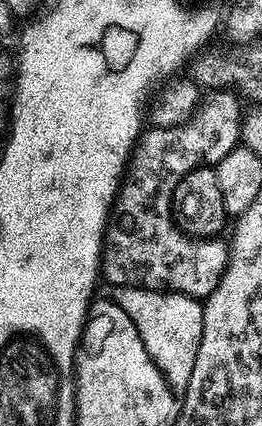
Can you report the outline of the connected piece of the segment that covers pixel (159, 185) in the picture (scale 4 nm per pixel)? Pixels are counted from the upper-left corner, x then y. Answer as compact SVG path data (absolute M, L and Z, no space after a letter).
M211 90L211 93L206 93L205 99L200 103L196 113L194 116L191 117L191 122L189 124L183 124L180 128L156 128L154 126L148 127L146 131L142 133L142 136L139 139L139 143L136 145L134 152L131 154L131 159L127 165L126 173L123 177L123 183L119 185L119 195L115 198L115 203L111 209L111 214L109 217L110 223L107 225L107 234L103 238L103 255L101 257L101 276L104 281L108 280L106 283L108 285L117 287L117 288L148 288L149 290L153 290L154 292L180 292L183 296L194 296L196 298L206 298L206 296L211 293L214 288L216 288L219 285L219 279L223 277L223 272L227 269L227 260L229 257L229 244L226 239L223 238L196 238L193 236L187 235L186 232L183 232L179 229L178 224L175 223L172 215L171 215L171 195L173 194L173 190L179 183L183 180L183 176L185 174L189 174L194 170L194 168L202 168L204 166L214 166L216 164L219 164L221 162L221 158L225 158L225 154L229 154L237 147L240 147L241 144L241 137L243 134L243 117L245 115L245 108L242 108L241 105L239 105L240 97L236 95L234 91L231 90Z

